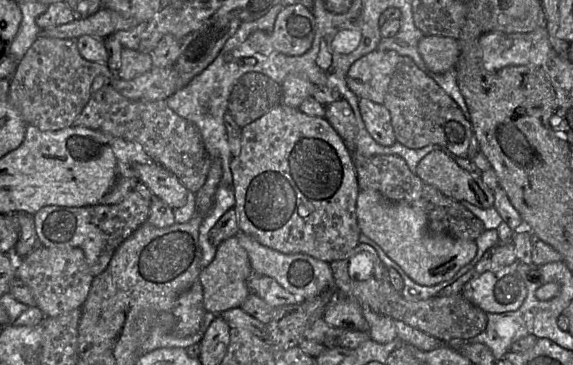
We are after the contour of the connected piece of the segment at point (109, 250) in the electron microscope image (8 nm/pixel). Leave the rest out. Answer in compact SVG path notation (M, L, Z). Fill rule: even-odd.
M131 191L120 203L114 205L45 206L33 215L33 220L39 245L47 248L82 249L91 273L96 277L108 267L120 244L147 221L149 209L150 204L138 193Z

